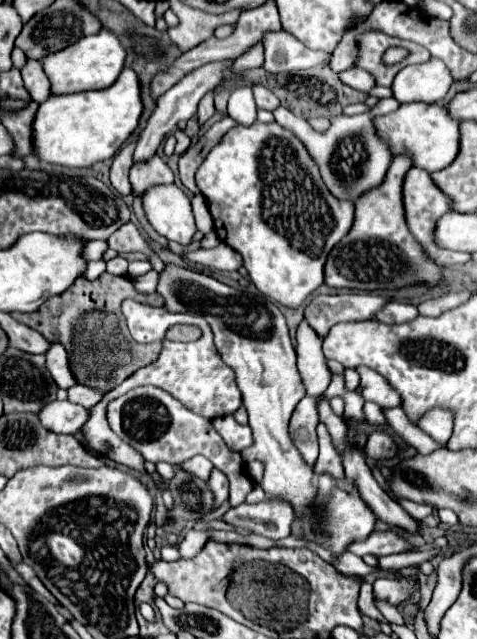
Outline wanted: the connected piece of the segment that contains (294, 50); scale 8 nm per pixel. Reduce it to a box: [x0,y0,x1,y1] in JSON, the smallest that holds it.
[263,29,329,75]

